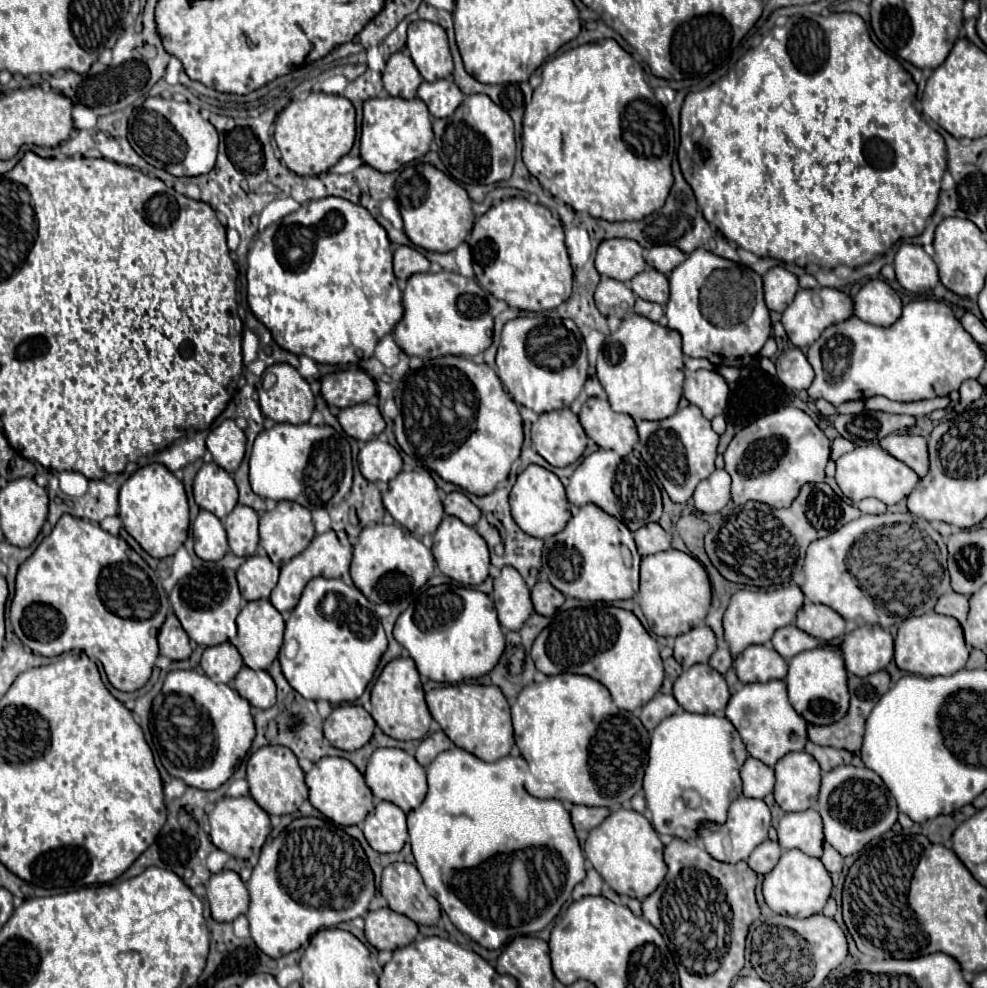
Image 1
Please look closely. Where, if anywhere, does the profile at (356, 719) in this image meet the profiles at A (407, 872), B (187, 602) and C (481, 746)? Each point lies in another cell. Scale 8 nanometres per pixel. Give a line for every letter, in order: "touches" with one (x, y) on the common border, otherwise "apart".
A: apart
B: apart
C: apart

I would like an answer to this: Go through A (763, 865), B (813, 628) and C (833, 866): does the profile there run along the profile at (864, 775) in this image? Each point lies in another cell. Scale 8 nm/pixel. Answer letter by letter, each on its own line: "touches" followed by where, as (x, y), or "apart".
A: apart
B: apart
C: touches (834, 848)

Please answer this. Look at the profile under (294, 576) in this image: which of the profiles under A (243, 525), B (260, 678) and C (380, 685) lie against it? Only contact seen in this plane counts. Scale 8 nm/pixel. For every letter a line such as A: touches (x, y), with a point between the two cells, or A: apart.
A: apart
B: apart
C: apart

